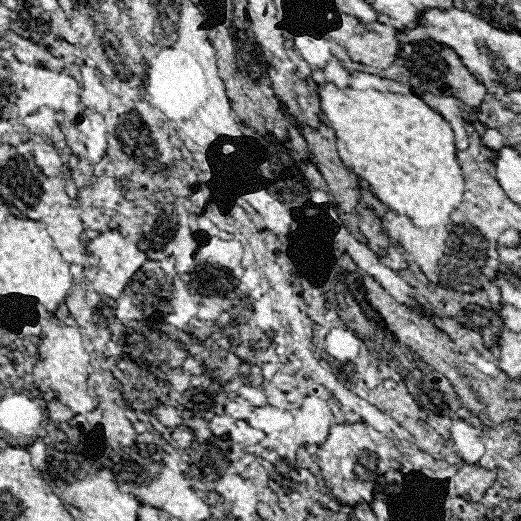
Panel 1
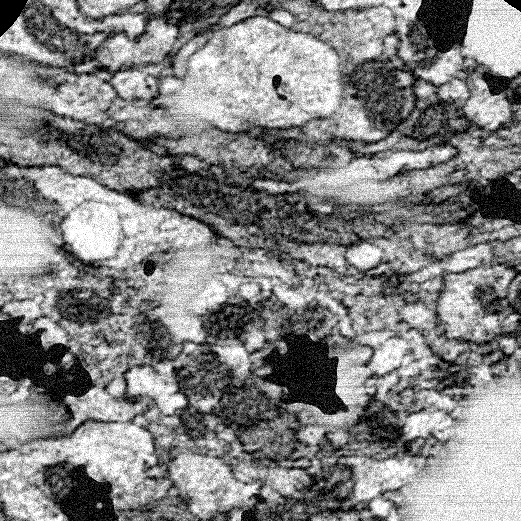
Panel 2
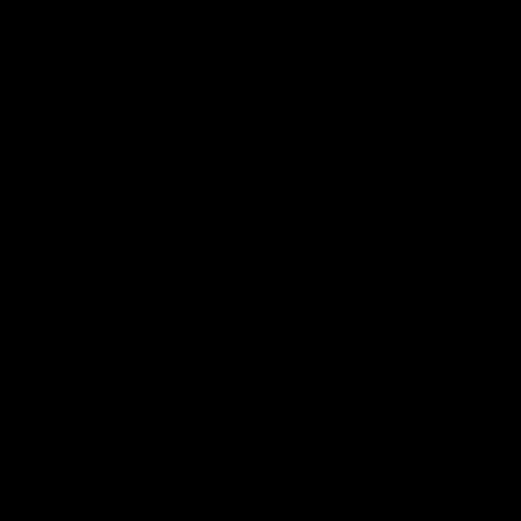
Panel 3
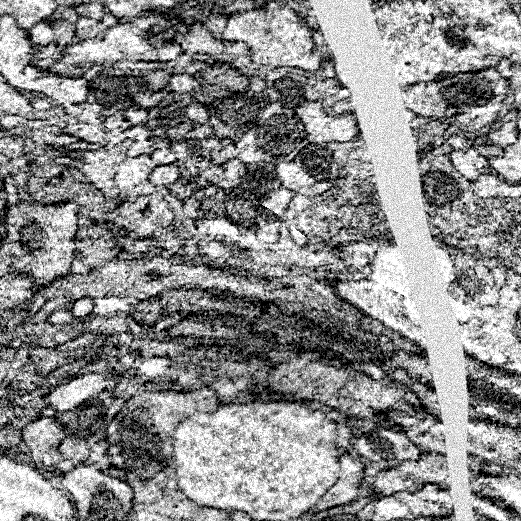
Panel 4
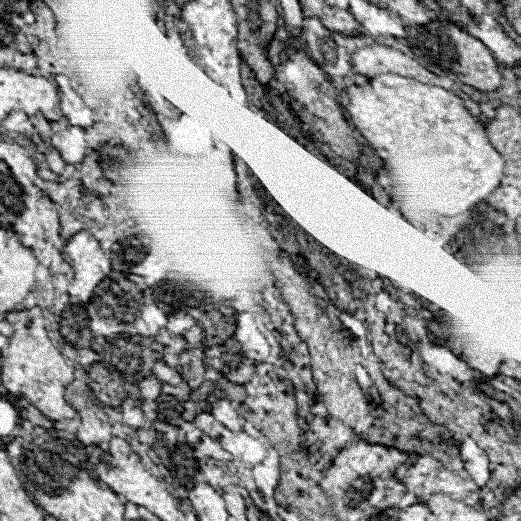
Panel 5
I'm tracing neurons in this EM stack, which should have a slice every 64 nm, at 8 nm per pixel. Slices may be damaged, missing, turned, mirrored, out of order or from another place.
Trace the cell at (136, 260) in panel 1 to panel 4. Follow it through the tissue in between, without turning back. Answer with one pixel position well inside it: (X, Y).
(321, 129)

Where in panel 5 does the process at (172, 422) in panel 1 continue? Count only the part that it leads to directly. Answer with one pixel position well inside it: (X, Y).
(134, 417)

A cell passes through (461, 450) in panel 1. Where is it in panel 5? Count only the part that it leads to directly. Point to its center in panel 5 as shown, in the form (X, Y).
(477, 461)

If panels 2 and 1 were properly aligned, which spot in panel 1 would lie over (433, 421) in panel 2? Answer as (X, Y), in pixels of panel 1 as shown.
(242, 495)

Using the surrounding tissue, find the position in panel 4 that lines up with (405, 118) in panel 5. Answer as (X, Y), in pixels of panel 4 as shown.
(287, 455)

